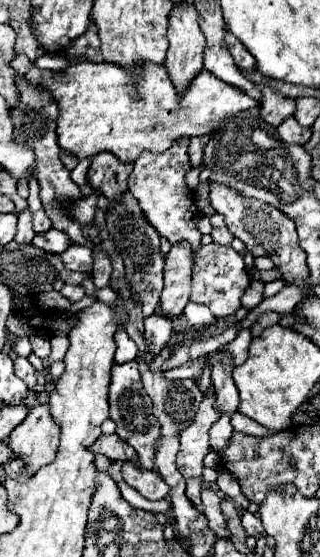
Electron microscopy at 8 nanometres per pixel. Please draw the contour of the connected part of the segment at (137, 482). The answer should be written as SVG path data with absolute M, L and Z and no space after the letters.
M124 461L122 477L128 485L132 485L136 491L140 491L142 497L150 501L158 501L168 495L168 485L164 483L158 471L146 471L142 467L136 467L130 461Z

